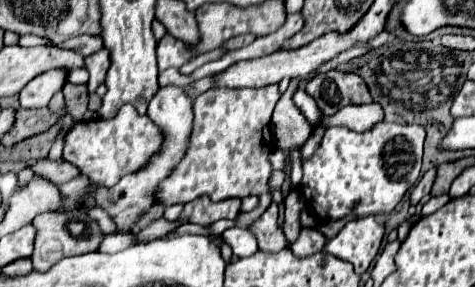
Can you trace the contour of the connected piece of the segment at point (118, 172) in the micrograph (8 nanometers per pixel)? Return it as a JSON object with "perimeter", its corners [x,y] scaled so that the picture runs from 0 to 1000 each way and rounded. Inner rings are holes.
{"perimeter":[[[259,366],[238,415],[200,415],[187,429],[166,429],[137,491],[133,554],[158,575],[175,610],[183,610],[192,631],[213,638],[221,652],[238,652],[255,617],[284,603],[301,589],[322,540],[339,526],[343,505],[343,456],[314,422],[309,401],[293,401],[280,366]],[[213,491],[263,491],[263,505],[196,505]]]}

